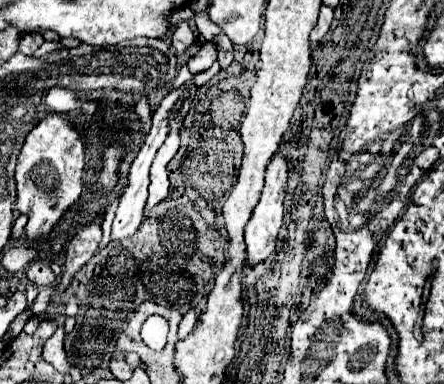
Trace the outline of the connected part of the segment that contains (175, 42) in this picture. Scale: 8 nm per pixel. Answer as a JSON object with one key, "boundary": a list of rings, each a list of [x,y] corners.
{"boundary":[[[181,20],[175,30],[171,32],[171,46],[177,50],[177,54],[183,54],[193,44],[193,30],[189,28],[187,20]]]}

